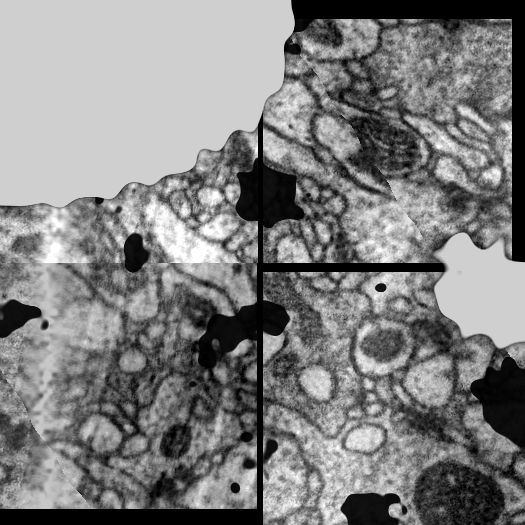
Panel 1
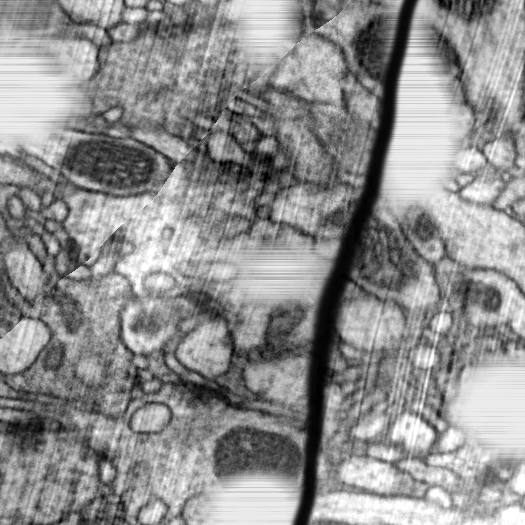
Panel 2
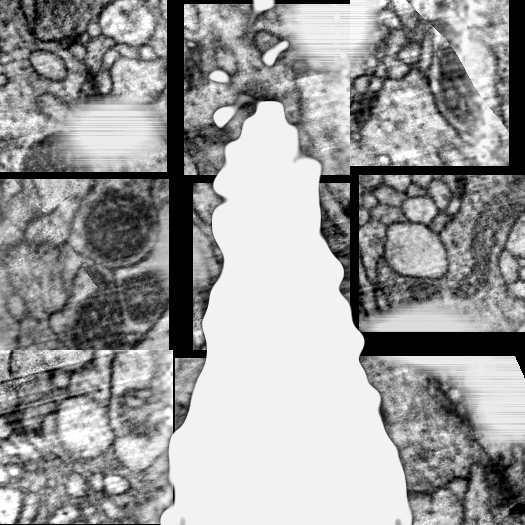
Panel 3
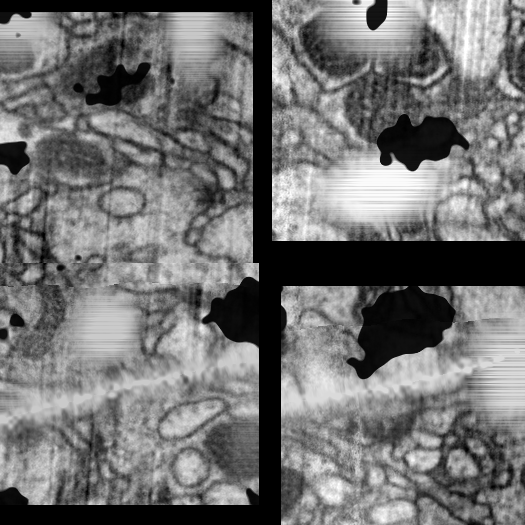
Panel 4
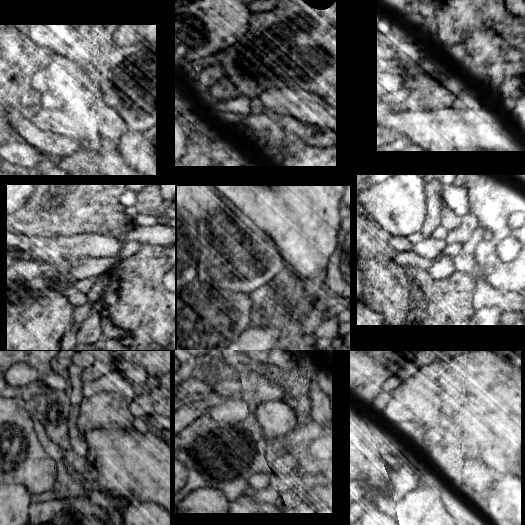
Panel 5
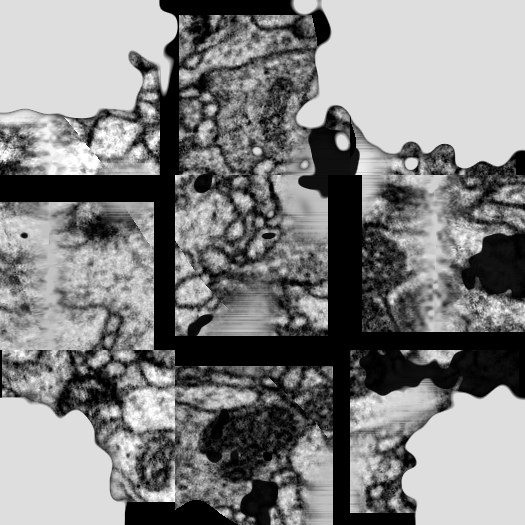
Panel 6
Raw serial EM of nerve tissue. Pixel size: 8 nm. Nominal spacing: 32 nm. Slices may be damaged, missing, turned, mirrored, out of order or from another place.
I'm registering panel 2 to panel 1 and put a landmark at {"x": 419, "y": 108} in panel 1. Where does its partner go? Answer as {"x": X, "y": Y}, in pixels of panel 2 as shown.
{"x": 150, "y": 124}

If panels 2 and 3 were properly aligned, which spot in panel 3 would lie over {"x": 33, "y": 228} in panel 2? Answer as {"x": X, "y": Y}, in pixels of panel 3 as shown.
{"x": 369, "y": 57}

